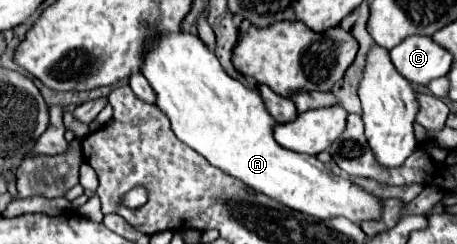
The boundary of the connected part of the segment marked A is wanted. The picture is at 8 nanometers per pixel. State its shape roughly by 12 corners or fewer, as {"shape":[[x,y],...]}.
{"shape":[[190,33],[142,75],[176,137],[256,193],[360,225],[382,199],[280,147],[262,97]]}

